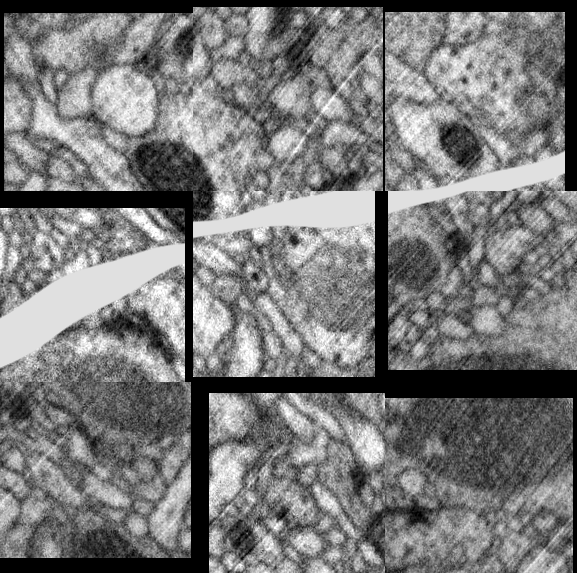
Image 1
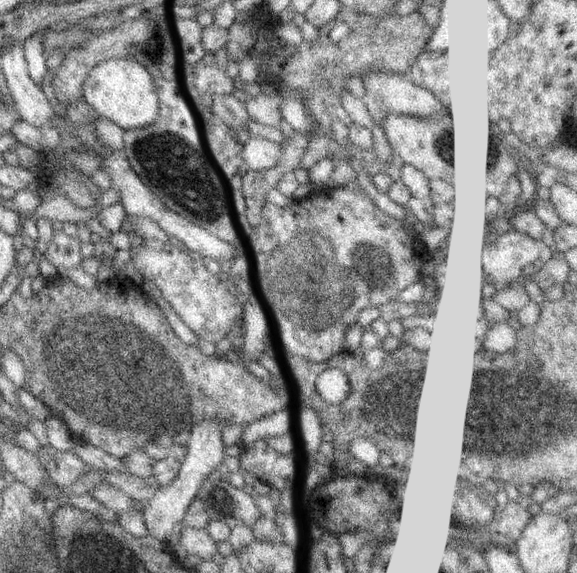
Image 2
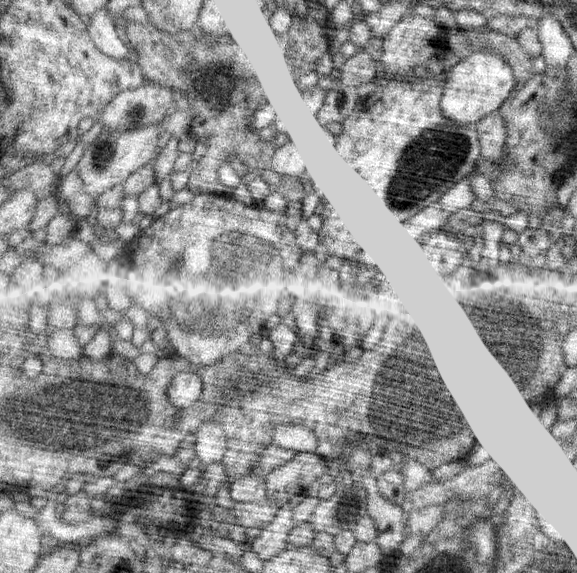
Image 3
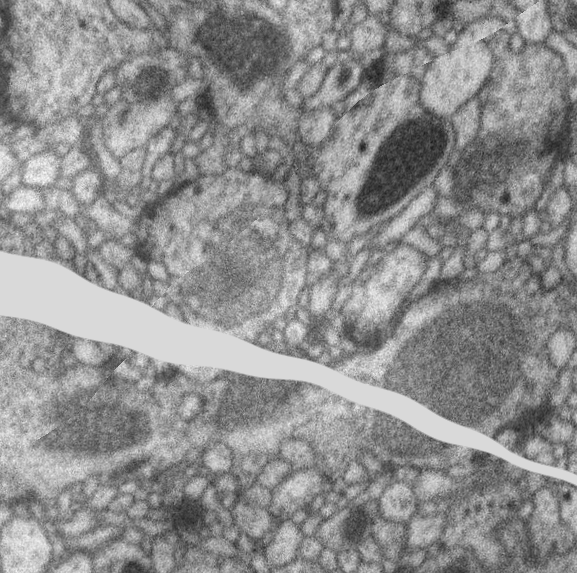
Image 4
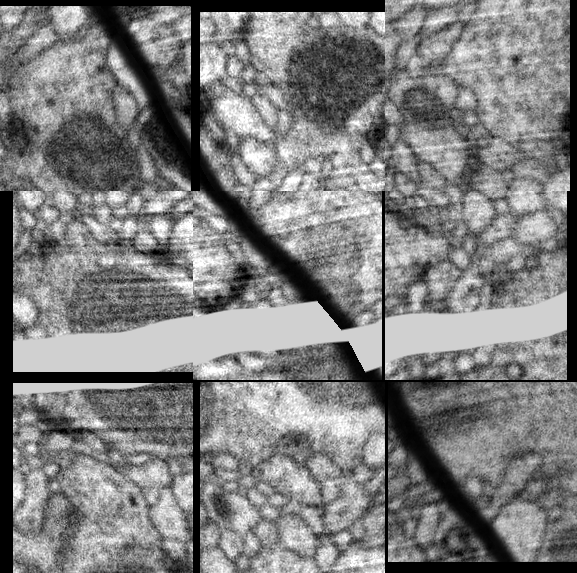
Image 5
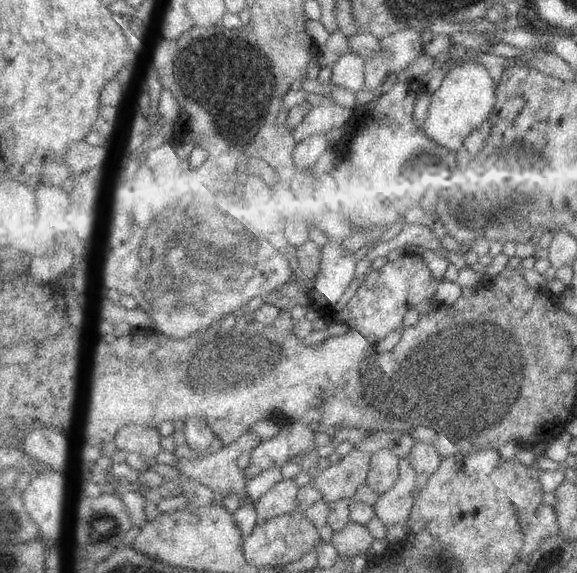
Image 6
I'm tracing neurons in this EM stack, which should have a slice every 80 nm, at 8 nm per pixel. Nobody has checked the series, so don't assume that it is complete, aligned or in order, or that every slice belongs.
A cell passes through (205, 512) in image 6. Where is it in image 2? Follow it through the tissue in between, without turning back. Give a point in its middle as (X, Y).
(321, 572)

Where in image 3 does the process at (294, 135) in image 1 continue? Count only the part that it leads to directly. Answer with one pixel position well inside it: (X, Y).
(292, 160)

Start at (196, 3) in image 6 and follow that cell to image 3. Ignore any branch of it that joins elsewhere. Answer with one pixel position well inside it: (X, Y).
(215, 19)

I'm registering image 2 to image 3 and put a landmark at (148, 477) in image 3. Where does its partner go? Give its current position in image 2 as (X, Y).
(363, 470)

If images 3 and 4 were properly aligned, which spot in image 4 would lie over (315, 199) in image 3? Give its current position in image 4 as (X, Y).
(312, 189)

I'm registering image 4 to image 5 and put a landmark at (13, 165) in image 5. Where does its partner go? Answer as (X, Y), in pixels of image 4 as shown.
(567, 169)

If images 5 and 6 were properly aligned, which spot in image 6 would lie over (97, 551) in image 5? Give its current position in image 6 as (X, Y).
(475, 541)

